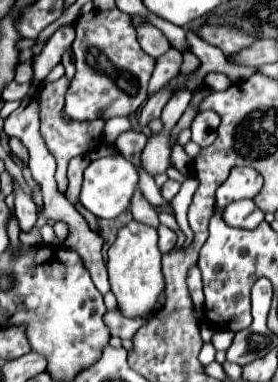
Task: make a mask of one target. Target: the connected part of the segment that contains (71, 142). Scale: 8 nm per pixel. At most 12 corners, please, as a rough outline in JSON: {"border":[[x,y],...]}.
{"border":[[69,81],[41,91],[41,135],[57,161],[59,191],[67,163],[95,151],[105,121],[59,117]]}

